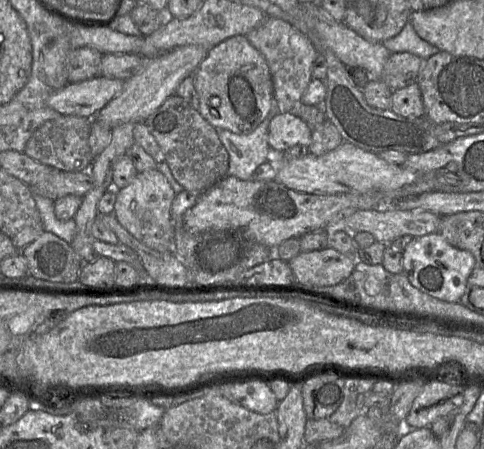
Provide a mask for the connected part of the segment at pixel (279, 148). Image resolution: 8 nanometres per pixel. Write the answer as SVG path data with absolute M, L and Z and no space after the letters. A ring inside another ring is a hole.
M279 112L270 121L268 143L275 154L283 154L295 145L310 146L312 128L290 112Z

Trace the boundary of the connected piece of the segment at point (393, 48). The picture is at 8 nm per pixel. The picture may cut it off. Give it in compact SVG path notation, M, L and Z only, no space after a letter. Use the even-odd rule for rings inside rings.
M409 20L402 31L396 36L385 40L383 43L391 52L408 52L414 54L423 60L435 55L440 50L423 40L415 31L413 24Z

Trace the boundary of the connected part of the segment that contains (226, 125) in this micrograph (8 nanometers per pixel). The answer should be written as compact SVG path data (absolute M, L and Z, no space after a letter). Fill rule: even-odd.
M238 35L228 38L208 50L205 59L199 64L192 74L194 87L199 98L199 112L203 118L216 129L226 129L235 134L249 134L264 121L274 105L274 85L269 66L264 56L248 41L245 35Z

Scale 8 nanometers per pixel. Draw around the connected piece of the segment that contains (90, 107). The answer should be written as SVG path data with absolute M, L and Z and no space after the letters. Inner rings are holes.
M98 75L68 83L47 100L50 108L61 115L93 118L123 89L124 80Z

